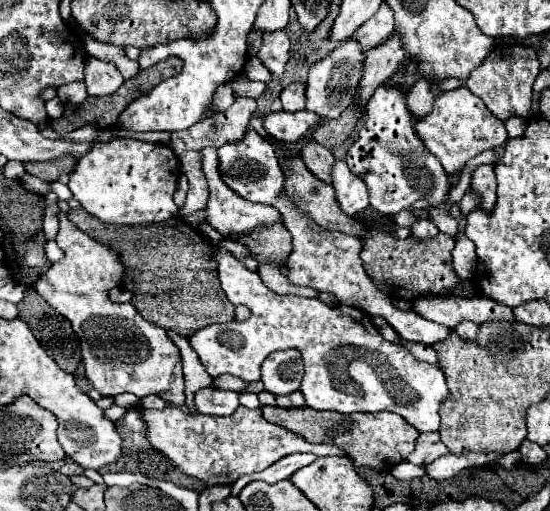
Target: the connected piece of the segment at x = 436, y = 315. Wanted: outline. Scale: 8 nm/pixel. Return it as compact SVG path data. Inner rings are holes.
M476 295L470 299L464 297L430 297L430 299L418 299L410 307L414 313L420 317L440 323L448 329L454 329L462 319L470 319L476 325L494 321L494 319L504 319L504 321L514 321L512 309L508 309L502 303L496 303L494 299L486 295Z

